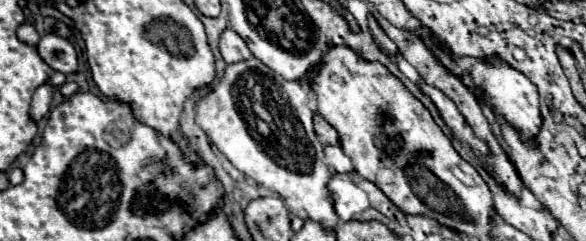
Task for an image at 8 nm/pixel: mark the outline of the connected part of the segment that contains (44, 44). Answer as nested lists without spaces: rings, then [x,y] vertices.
[[[46,34],[38,42],[38,54],[40,58],[56,72],[62,74],[74,74],[78,70],[78,56],[74,46],[56,34]]]

